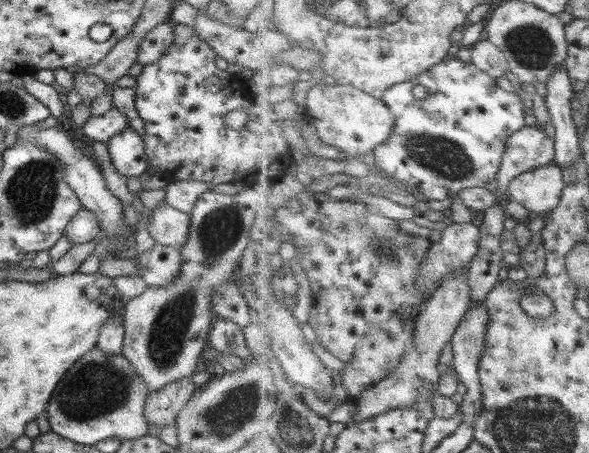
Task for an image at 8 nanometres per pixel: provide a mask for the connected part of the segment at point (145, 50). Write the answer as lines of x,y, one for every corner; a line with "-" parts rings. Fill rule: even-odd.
169,21
157,24
149,29
137,45
137,64
151,64
154,60
161,58
169,46
170,40
173,40
172,23

